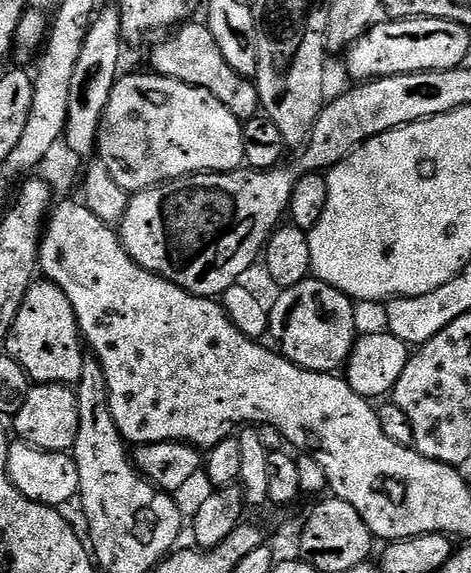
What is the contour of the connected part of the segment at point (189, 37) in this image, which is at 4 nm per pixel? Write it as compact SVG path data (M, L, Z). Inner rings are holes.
M190 20L177 27L163 42L154 46L150 54L149 69L155 74L162 74L165 78L180 80L189 86L204 88L204 92L212 92L232 116L239 120L255 117L259 113L260 103L258 101L258 87L249 78L242 78L224 60L224 52L216 45L216 39L212 32L201 21ZM174 34L174 35L173 35Z

